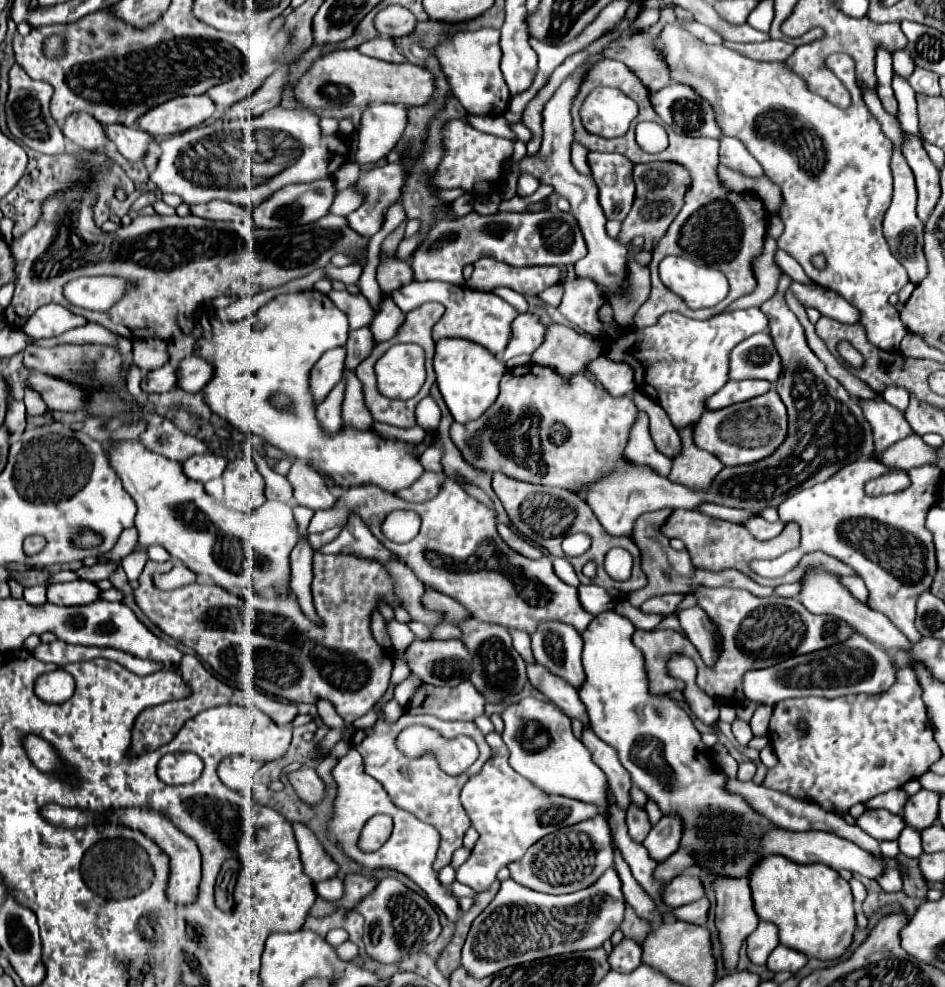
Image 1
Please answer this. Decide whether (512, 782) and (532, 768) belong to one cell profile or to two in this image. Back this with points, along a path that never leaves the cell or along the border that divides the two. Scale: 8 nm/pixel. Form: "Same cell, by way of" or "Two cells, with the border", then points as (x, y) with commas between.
Two cells, with the border (501, 734), (504, 743), (507, 745), (507, 750), (509, 750), (510, 767), (514, 771), (526, 777), (532, 785), (541, 789), (544, 793), (577, 800)

